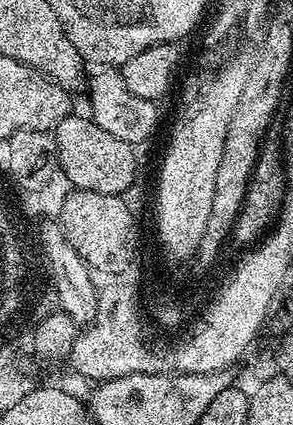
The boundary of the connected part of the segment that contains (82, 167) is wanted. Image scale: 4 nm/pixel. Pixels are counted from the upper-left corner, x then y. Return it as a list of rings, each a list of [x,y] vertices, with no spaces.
[[[71,112],[52,132],[56,140],[58,168],[75,190],[104,192],[105,194],[125,195],[126,189],[138,174],[138,158],[131,143],[119,140],[104,132],[89,116],[81,118],[78,112]]]

